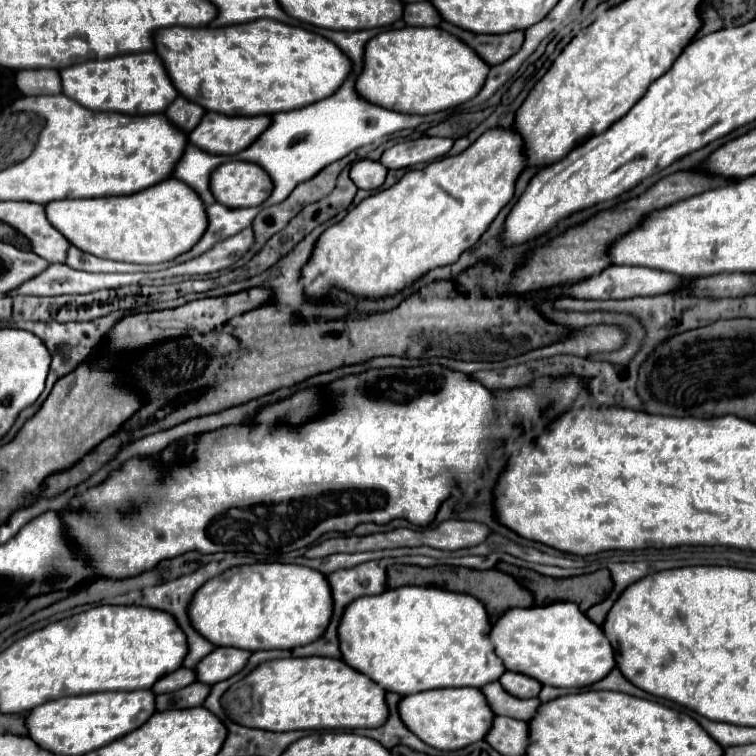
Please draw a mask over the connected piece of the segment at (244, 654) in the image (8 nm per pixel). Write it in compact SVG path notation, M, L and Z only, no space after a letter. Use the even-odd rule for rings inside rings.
M215 647L207 657L203 657L199 661L199 665L195 667L195 675L197 681L205 683L205 685L213 685L221 679L229 679L231 675L239 673L247 659L249 659L249 651L243 649L233 649L233 647Z

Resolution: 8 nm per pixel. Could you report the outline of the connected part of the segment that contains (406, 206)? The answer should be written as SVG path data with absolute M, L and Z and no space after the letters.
M493 127L463 153L427 165L427 173L407 171L399 183L363 199L343 221L325 229L313 249L313 261L305 269L305 293L321 293L325 297L325 289L337 285L355 295L385 297L407 287L433 267L455 263L465 249L477 243L499 211L513 199L515 183L525 167L527 159L519 133L515 129Z

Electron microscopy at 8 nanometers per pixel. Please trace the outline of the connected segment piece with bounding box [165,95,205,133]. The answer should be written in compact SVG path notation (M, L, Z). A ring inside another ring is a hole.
M181 95L165 109L165 117L183 133L189 133L193 129L193 125L197 125L197 121L201 121L201 113L205 113L205 111L199 105L187 101Z

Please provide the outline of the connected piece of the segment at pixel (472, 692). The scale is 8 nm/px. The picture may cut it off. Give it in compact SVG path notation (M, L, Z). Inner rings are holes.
M459 687L459 689L431 689L415 695L407 695L399 701L399 717L405 727L415 733L423 743L453 751L463 749L485 737L489 731L489 721L493 721L493 713L489 713L489 705L485 705L485 697L475 687Z

